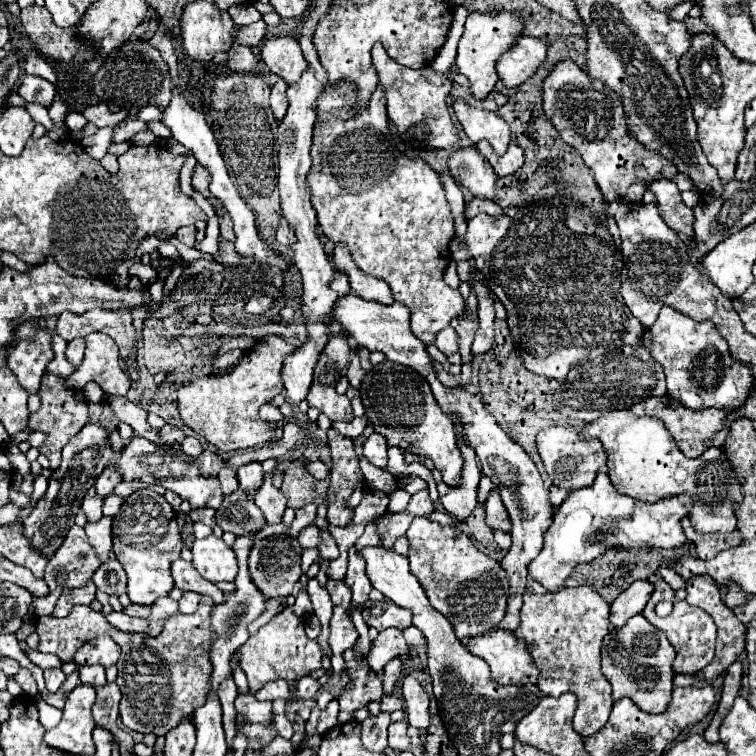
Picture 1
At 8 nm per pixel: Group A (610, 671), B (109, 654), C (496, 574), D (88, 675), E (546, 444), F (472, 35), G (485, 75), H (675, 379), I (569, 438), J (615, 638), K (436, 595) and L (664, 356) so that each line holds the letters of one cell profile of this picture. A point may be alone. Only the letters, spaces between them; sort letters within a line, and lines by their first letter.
A J
B
C K
D
E I
F G
H L

